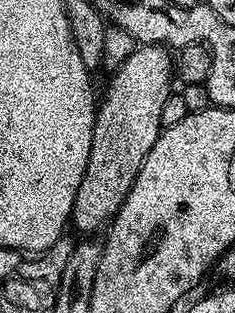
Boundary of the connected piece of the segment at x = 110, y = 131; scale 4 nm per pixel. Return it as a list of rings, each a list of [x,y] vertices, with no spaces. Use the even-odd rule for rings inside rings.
[[[141,45],[123,61],[123,65],[108,76],[109,88],[105,91],[105,100],[100,100],[97,109],[97,120],[93,126],[91,137],[91,157],[87,157],[87,169],[83,173],[83,181],[79,185],[79,193],[75,193],[73,206],[72,230],[95,233],[99,227],[106,228],[117,218],[119,209],[135,181],[139,177],[139,169],[151,153],[151,145],[161,136],[163,130],[163,104],[175,87],[175,59],[164,46]]]

